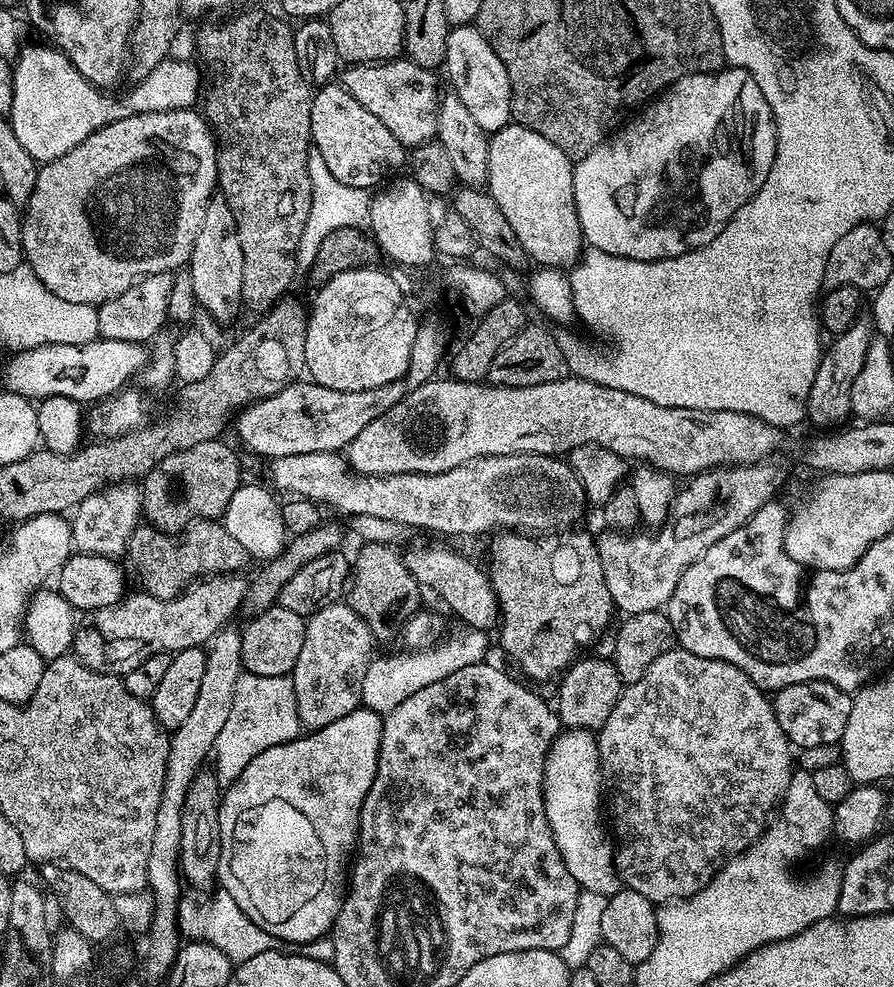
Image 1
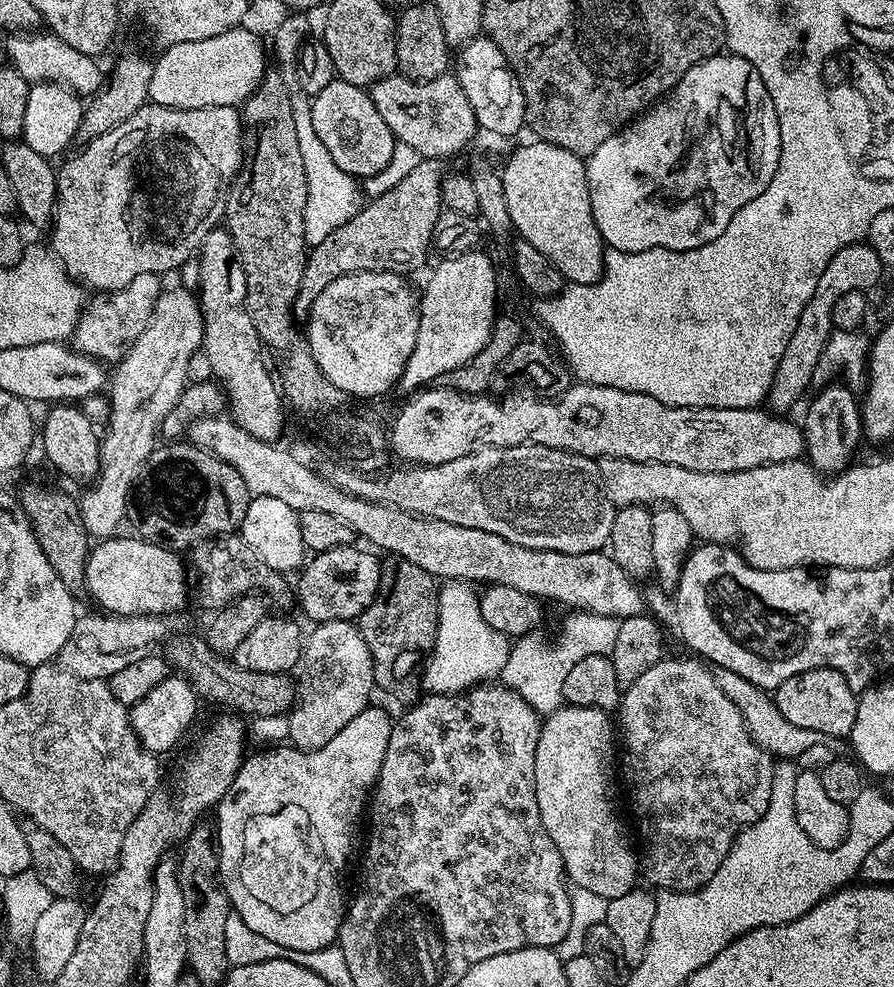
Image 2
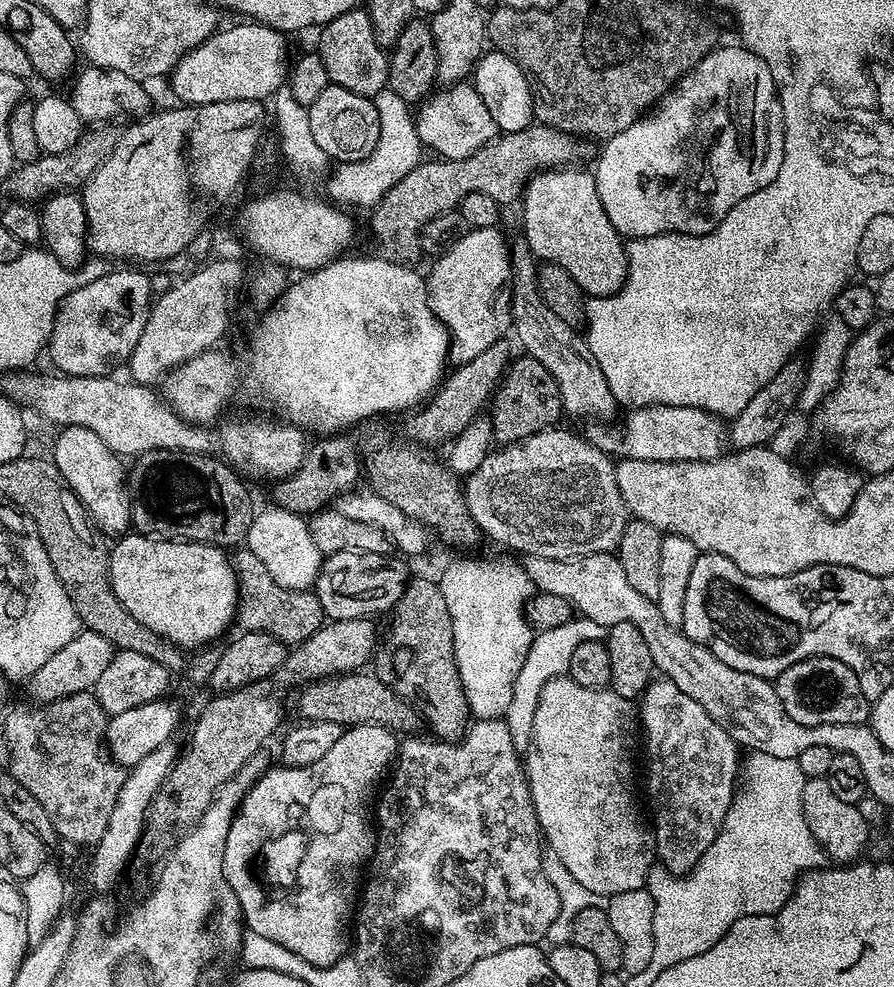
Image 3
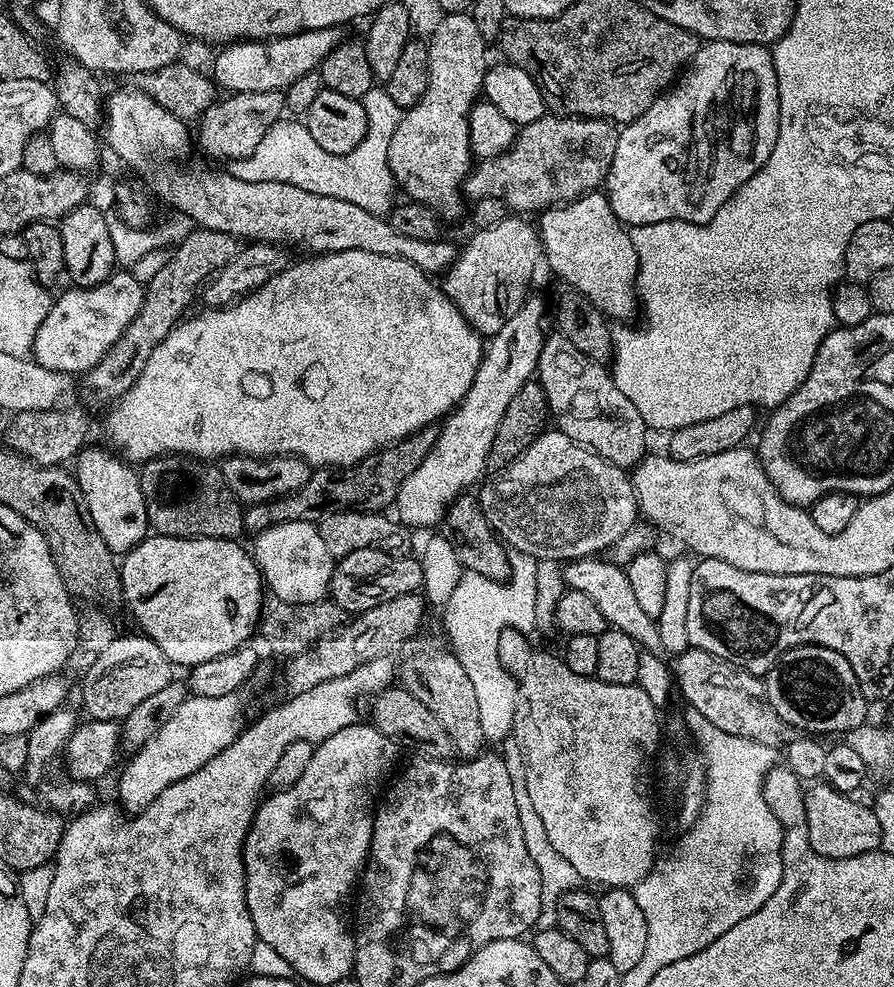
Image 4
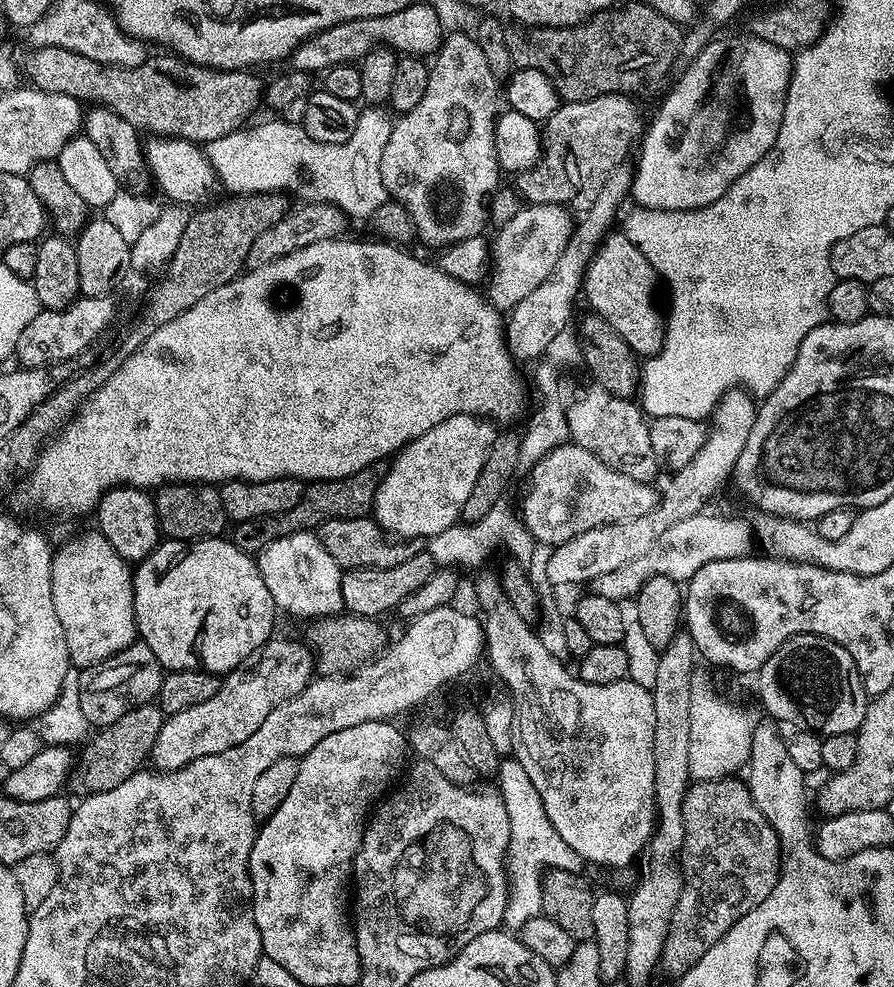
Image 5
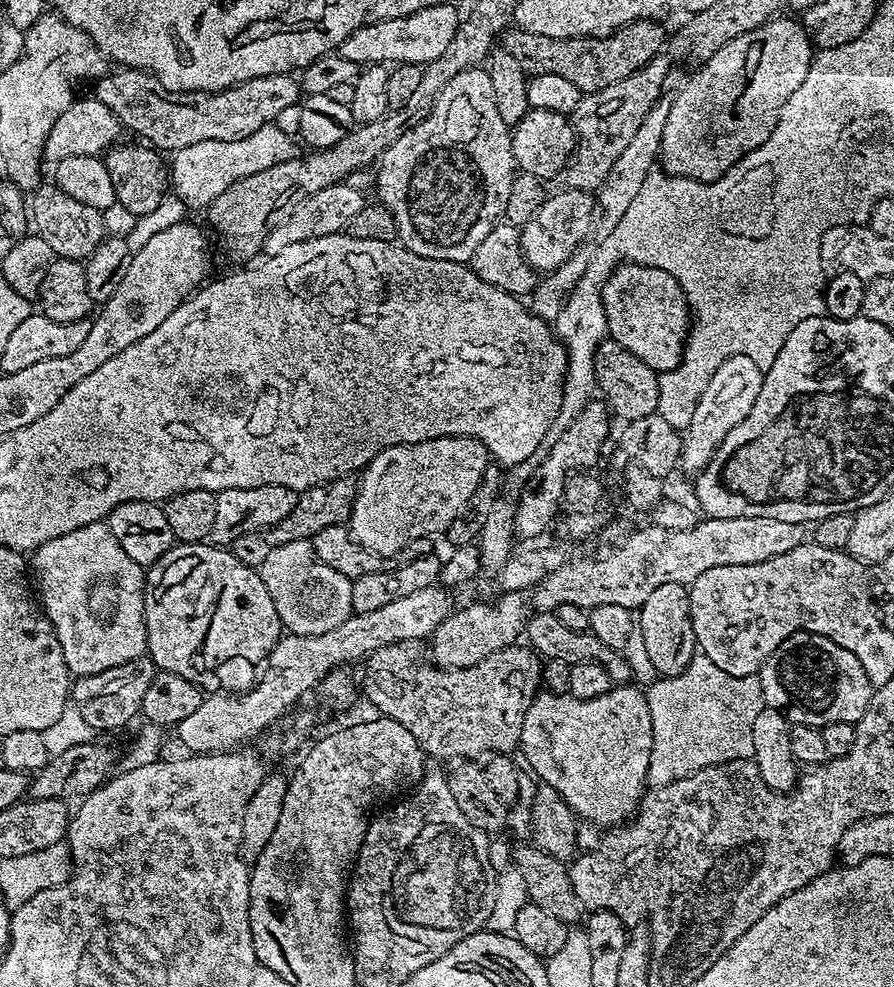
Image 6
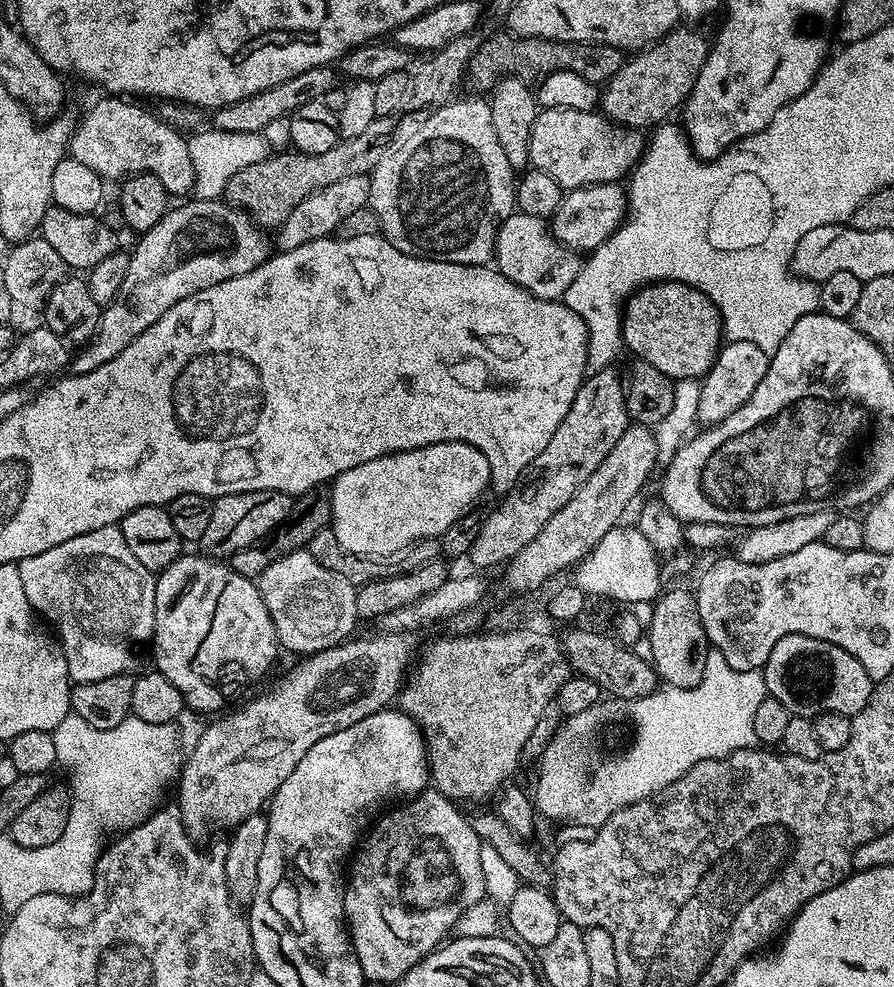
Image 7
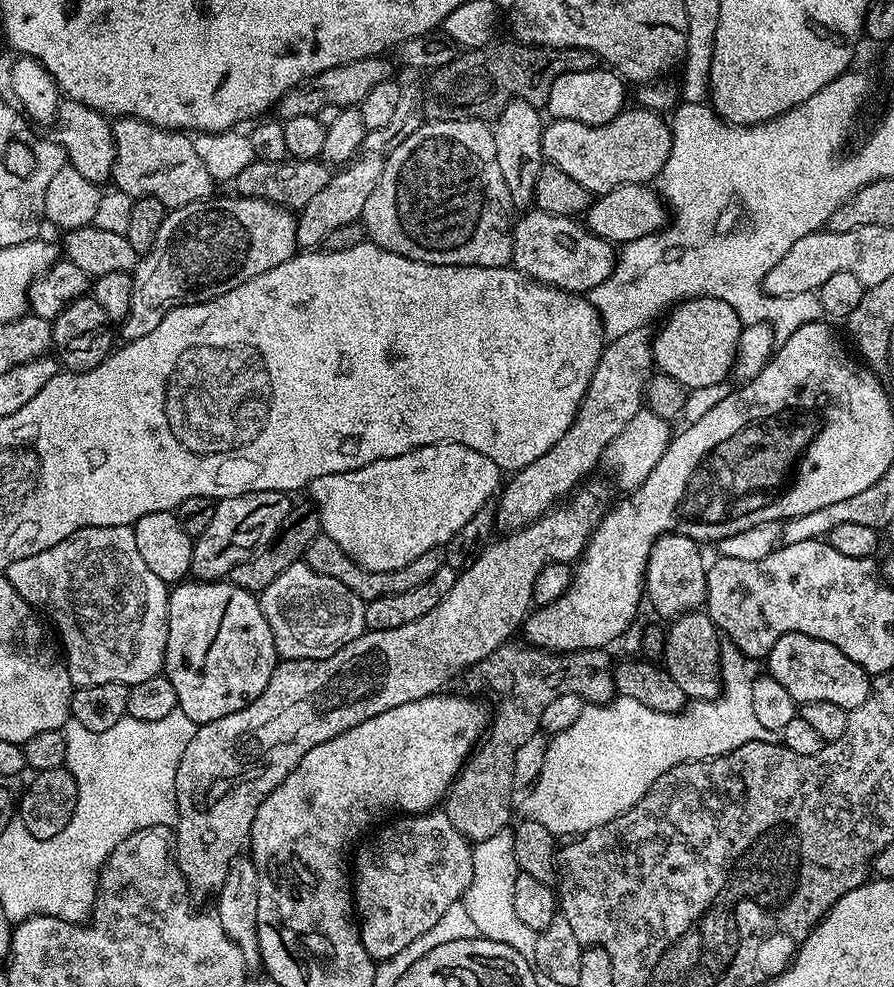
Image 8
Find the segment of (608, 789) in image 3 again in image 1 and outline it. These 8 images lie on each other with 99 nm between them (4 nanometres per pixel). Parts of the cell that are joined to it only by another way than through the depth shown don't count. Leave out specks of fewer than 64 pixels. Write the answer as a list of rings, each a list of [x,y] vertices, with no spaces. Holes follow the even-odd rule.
[[[570,728],[561,731],[550,746],[546,766],[544,767],[544,805],[554,834],[554,842],[561,852],[562,861],[574,880],[584,892],[594,891],[610,897],[622,888],[619,872],[616,871],[616,853],[614,840],[606,827],[602,815],[602,781],[600,778],[600,755],[596,745],[596,736],[583,728]]]

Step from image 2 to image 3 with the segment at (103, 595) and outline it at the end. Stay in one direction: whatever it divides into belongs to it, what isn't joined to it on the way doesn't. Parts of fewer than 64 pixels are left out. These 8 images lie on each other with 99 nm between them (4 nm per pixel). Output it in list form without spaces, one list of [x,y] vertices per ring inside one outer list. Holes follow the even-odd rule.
[[[125,534],[111,545],[108,574],[118,602],[122,602],[142,626],[154,630],[154,634],[162,634],[162,638],[174,642],[182,650],[196,650],[219,641],[216,639],[227,630],[228,623],[233,623],[236,601],[240,598],[236,570],[229,553],[215,544],[190,544],[186,540],[158,540]]]

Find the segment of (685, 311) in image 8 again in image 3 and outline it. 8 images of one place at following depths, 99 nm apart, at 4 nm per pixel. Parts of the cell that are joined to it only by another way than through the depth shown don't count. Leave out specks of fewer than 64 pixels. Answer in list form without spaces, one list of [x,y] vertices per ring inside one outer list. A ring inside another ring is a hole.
[[[569,166],[554,168],[546,172],[537,172],[524,189],[524,228],[522,234],[528,239],[533,256],[549,264],[562,266],[574,282],[589,297],[613,296],[623,286],[628,277],[628,253],[625,241],[614,230],[606,210],[602,210],[602,198],[598,198],[596,177],[591,171],[583,172],[583,167]]]

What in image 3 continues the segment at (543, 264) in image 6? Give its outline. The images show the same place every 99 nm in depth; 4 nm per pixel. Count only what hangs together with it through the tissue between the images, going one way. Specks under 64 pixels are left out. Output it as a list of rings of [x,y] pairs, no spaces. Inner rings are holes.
[[[499,227],[465,231],[462,238],[431,261],[432,269],[426,272],[428,305],[448,332],[448,359],[453,365],[459,366],[470,362],[470,358],[478,358],[482,350],[505,339],[512,328],[512,254],[509,237],[504,237],[500,231]]]

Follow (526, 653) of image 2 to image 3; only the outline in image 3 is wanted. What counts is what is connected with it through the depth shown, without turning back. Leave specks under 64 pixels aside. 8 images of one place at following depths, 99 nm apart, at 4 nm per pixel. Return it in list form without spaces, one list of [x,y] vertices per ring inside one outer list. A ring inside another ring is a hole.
[[[581,616],[571,618],[568,623],[539,632],[533,637],[526,660],[518,672],[518,677],[514,680],[514,693],[511,694],[510,706],[507,707],[504,715],[505,724],[510,730],[516,749],[524,752],[531,747],[534,710],[537,709],[538,698],[541,696],[545,683],[559,679],[567,673],[575,647],[580,646],[582,642],[604,640],[606,637],[606,628],[592,619]]]

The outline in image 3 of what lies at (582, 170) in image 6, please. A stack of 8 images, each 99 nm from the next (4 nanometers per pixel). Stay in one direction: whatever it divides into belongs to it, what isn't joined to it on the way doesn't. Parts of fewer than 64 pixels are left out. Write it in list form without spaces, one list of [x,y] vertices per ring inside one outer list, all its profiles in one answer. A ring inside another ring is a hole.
[[[533,122],[526,130],[497,135],[495,140],[482,146],[482,150],[470,154],[470,158],[432,158],[429,164],[422,162],[371,209],[372,236],[380,247],[379,255],[386,260],[411,265],[416,262],[412,260],[421,259],[420,231],[426,222],[438,218],[438,214],[459,209],[466,194],[486,194],[502,206],[508,206],[511,200],[519,201],[523,197],[529,180],[537,172],[576,166],[584,162],[580,160],[591,161],[594,156],[591,147],[593,145],[587,139]]]

